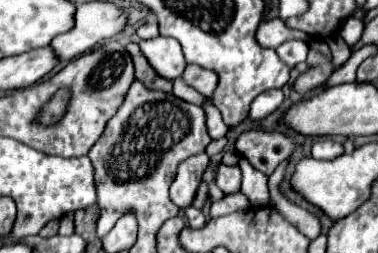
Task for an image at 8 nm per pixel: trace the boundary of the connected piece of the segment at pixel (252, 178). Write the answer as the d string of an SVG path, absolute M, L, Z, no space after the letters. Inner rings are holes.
M244 157L240 159L240 171L242 171L242 191L248 197L250 205L262 207L268 205L268 177L260 171L256 171Z

